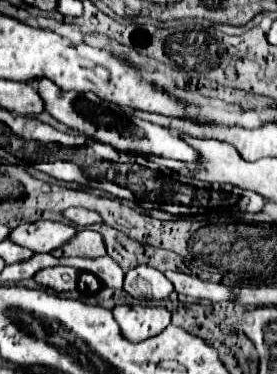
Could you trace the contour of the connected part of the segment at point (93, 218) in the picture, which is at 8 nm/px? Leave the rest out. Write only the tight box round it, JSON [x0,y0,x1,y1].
[64,207,102,227]

